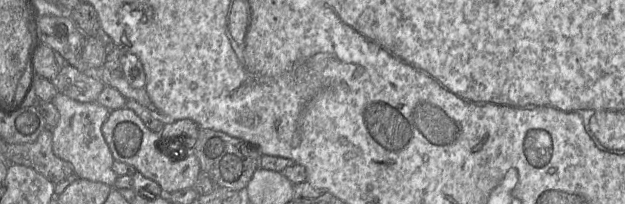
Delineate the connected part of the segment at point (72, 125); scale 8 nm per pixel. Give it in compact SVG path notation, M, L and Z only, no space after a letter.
M59 92L52 103L59 112L59 122L52 129L54 154L70 163L78 178L114 187L118 177L112 169L115 160L102 133L102 126L107 120L110 110L97 102L78 102Z

